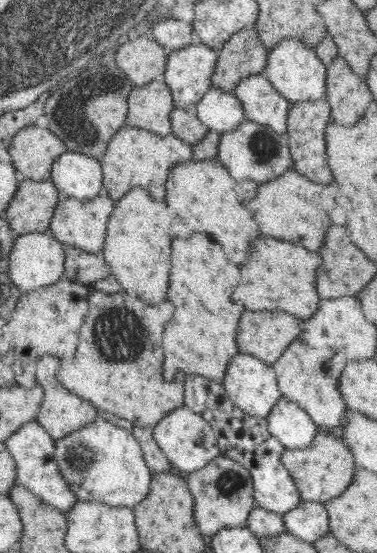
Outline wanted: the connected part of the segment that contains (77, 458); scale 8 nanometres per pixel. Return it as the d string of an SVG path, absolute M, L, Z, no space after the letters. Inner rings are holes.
M98 416L91 423L65 435L65 439L67 437L71 437L73 443L66 449L65 455L59 455L61 459L57 457L57 440L54 440L53 457L59 466L59 473L63 474L77 499L86 502L95 500L111 507L132 508L149 495L152 472L145 463L139 442L129 430Z

